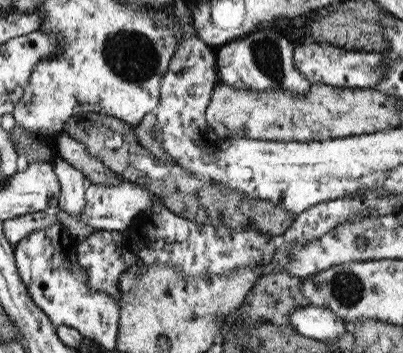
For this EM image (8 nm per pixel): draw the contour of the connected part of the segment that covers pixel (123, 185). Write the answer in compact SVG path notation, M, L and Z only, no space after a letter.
M123 180L117 185L106 187L98 184L86 184L85 207L79 216L89 226L99 231L121 231L129 229L130 223L155 203L162 202L157 194L149 192L148 188Z

